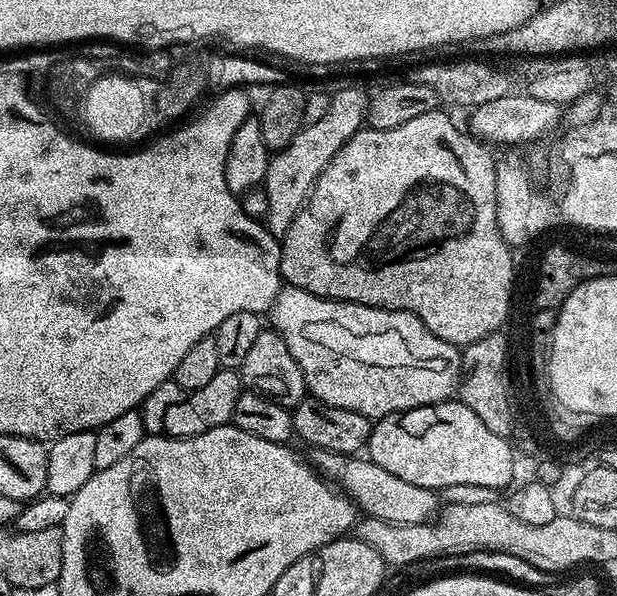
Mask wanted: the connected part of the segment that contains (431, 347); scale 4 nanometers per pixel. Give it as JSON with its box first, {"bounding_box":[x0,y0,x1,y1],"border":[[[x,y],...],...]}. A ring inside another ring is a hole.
{"bounding_box":[270,284,461,420],"border":[[[284,284],[270,317],[271,329],[280,334],[301,366],[307,393],[319,402],[379,420],[402,410],[435,406],[457,393],[461,351],[434,336],[410,312],[336,302]]]}

